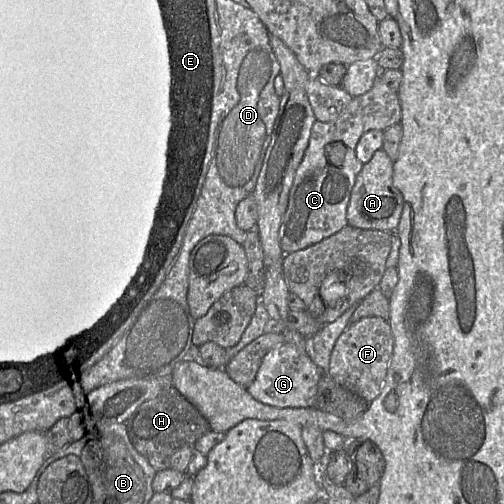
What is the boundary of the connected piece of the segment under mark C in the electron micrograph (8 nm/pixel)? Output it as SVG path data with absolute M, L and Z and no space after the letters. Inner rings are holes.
M379 71L373 87L354 97L336 120L314 122L305 154L295 172L279 229L279 244L284 254L303 250L348 225L347 207L351 191L363 167L356 157L357 143L365 132L383 131L394 124L400 124L400 121L399 96L381 80Z

